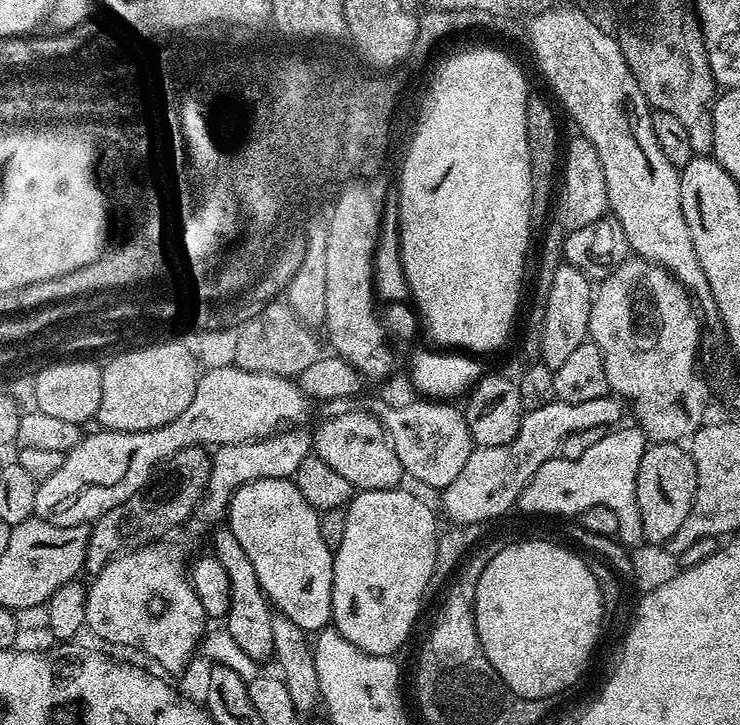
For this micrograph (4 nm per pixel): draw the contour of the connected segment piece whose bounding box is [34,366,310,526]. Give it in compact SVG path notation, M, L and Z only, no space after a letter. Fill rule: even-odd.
M235 366L209 368L197 379L190 406L186 406L186 410L182 410L182 414L178 414L174 422L141 432L88 432L76 446L64 453L62 466L58 466L58 470L50 474L50 478L37 483L34 498L36 516L58 526L95 522L102 514L127 505L130 497L137 495L153 479L158 466L163 465L174 454L178 454L178 450L209 446L208 444L219 446L244 444L247 440L263 440L264 437L281 431L285 426L299 425L303 421L300 419L308 412L308 404L310 405L309 397L304 395L299 383L287 376L251 372Z

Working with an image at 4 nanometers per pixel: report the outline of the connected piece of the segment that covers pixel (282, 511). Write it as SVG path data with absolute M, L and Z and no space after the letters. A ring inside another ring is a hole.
M275 476L243 484L228 504L226 524L246 550L269 605L307 634L327 629L332 618L334 552L322 542L320 513L302 498L295 482Z

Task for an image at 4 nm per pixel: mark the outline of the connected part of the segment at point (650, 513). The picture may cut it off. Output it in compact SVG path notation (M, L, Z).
M652 442L645 447L642 454L642 462L636 471L636 497L638 498L638 510L642 514L642 530L647 543L667 545L669 538L678 534L678 526L686 522L690 510L697 503L696 491L696 467L691 451L679 443L661 444Z

